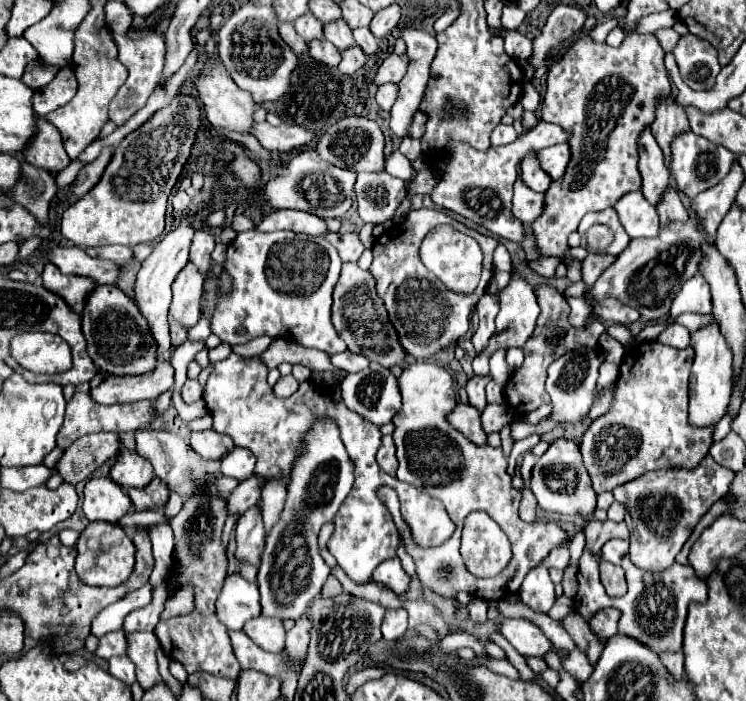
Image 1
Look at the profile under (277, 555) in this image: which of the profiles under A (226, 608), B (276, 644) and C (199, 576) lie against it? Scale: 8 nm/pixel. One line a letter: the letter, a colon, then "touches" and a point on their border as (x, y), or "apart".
A: touches (259, 597)
B: touches (271, 616)
C: apart

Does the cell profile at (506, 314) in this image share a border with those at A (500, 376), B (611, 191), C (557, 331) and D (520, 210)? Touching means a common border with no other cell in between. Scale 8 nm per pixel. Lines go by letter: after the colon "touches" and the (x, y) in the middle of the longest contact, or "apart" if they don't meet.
A: touches (492, 356)
B: apart
C: touches (537, 318)
D: apart

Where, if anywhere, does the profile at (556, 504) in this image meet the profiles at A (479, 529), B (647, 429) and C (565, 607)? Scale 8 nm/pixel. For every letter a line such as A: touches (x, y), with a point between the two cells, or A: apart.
A: apart
B: touches (586, 469)
C: apart

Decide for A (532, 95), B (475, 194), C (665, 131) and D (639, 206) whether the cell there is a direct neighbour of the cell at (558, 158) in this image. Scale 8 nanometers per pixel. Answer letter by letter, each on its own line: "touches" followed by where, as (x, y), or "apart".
A: apart
B: touches (551, 145)
C: apart
D: apart

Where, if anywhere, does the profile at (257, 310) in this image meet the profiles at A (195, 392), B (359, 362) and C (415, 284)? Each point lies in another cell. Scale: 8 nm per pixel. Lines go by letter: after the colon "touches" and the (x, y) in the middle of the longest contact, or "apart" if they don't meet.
A: apart
B: touches (338, 352)
C: apart

